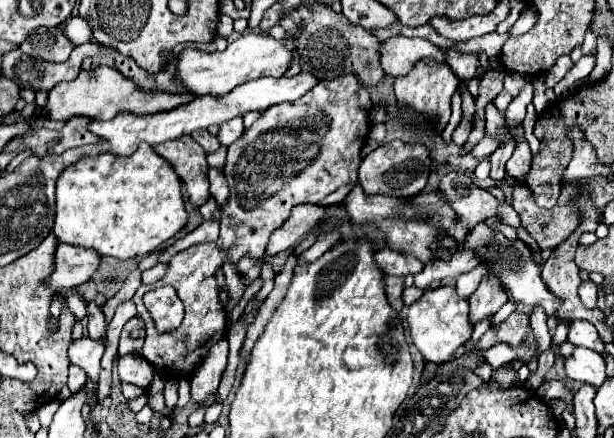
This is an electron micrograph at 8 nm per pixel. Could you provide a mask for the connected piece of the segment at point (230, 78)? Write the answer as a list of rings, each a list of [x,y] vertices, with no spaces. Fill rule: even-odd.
[[[244,31],[236,41],[228,43],[228,47],[224,51],[204,53],[196,47],[186,47],[178,55],[174,77],[176,77],[176,81],[180,81],[194,95],[204,95],[204,93],[224,95],[224,93],[232,91],[236,85],[248,83],[248,81],[264,77],[264,75],[282,77],[284,71],[290,65],[294,47],[296,47],[296,43],[284,45],[284,43],[272,39],[270,35]],[[196,87],[200,87],[200,89],[196,89]]]

